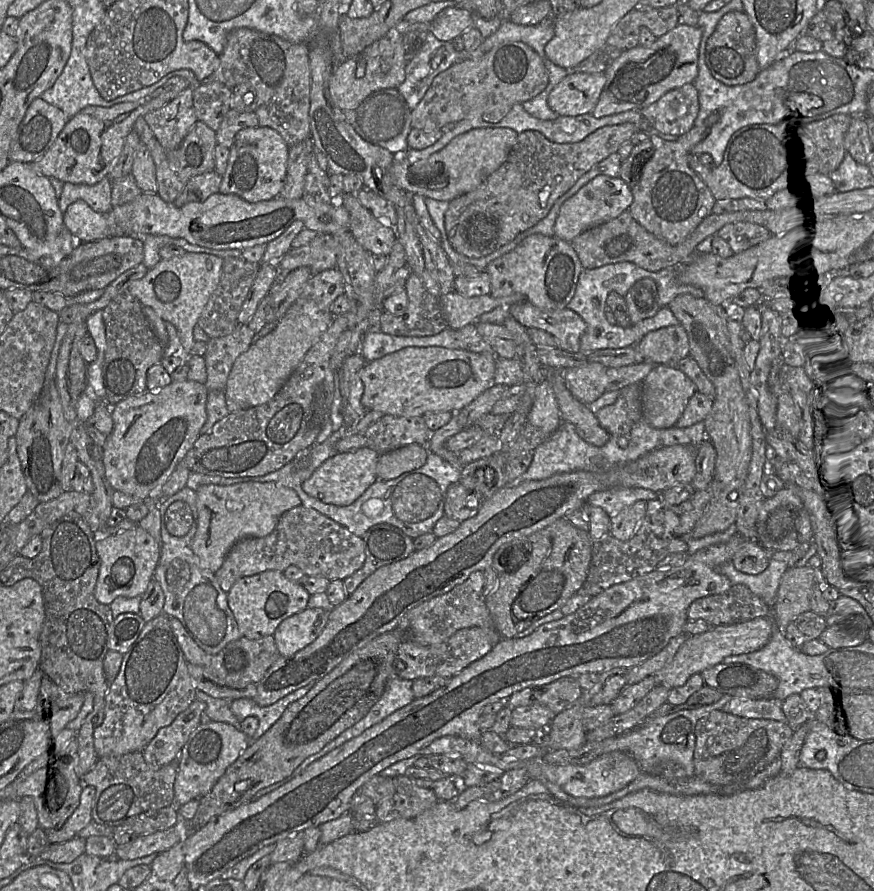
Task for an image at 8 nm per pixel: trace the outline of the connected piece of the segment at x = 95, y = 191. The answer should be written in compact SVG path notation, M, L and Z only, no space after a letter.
M105 177L94 185L64 183L58 202L62 213L75 201L84 200L95 212L105 214L113 208L111 196L112 180Z

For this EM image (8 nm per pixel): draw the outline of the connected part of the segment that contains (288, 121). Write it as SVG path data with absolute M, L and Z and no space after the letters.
M237 28L227 35L218 68L201 83L220 82L229 88L250 84L257 94L259 126L276 130L289 147L311 137L309 61L310 45L290 43L276 35Z

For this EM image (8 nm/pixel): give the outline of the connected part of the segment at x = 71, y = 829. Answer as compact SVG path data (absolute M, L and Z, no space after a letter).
M83 787L79 806L65 824L60 829L45 830L50 844L64 843L75 838L82 829L92 822L92 802L95 794L94 787Z

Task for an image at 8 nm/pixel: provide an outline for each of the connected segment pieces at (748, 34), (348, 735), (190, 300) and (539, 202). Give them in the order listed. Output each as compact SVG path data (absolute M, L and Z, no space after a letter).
M745 11L726 13L706 43L705 61L713 77L725 85L743 85L762 71L757 60L755 28Z
M389 678L379 700L369 709L367 714L356 724L342 732L338 737L330 741L319 752L306 758L289 776L278 782L278 788L298 776L307 766L322 758L329 752L340 747L347 741L359 736L371 726L379 723L396 710L406 706L415 699L412 690L412 680Z
M187 252L183 256L161 259L141 279L132 282L128 291L144 306L151 307L164 321L175 326L182 352L191 351L196 340L193 330L210 296L217 288L223 258L206 253Z
M623 123L623 124L617 124L617 125L611 125L611 126L605 126L602 128L597 129L593 133L589 134L586 138L581 140L580 142L576 143L566 143L566 144L559 144L554 143L548 140L542 133L538 131L524 131L522 133L518 133L517 141L513 148L511 149L506 161L490 176L486 178L486 180L475 190L466 193L464 195L461 195L452 201L449 202L448 209L445 213L444 217L444 225L445 230L447 234L447 238L451 244L451 246L454 248L456 252L459 254L462 254L464 256L470 257L470 258L481 258L484 256L487 256L500 247L506 245L507 243L511 242L518 234L524 232L525 230L533 227L536 225L540 220L545 218L548 213L550 212L551 208L555 204L555 202L563 196L576 182L577 180L584 175L586 172L588 172L593 166L595 166L597 163L601 162L608 156L610 156L613 153L616 153L620 146L624 144L627 141L630 141L631 138L640 131L639 128L633 124L633 123Z

